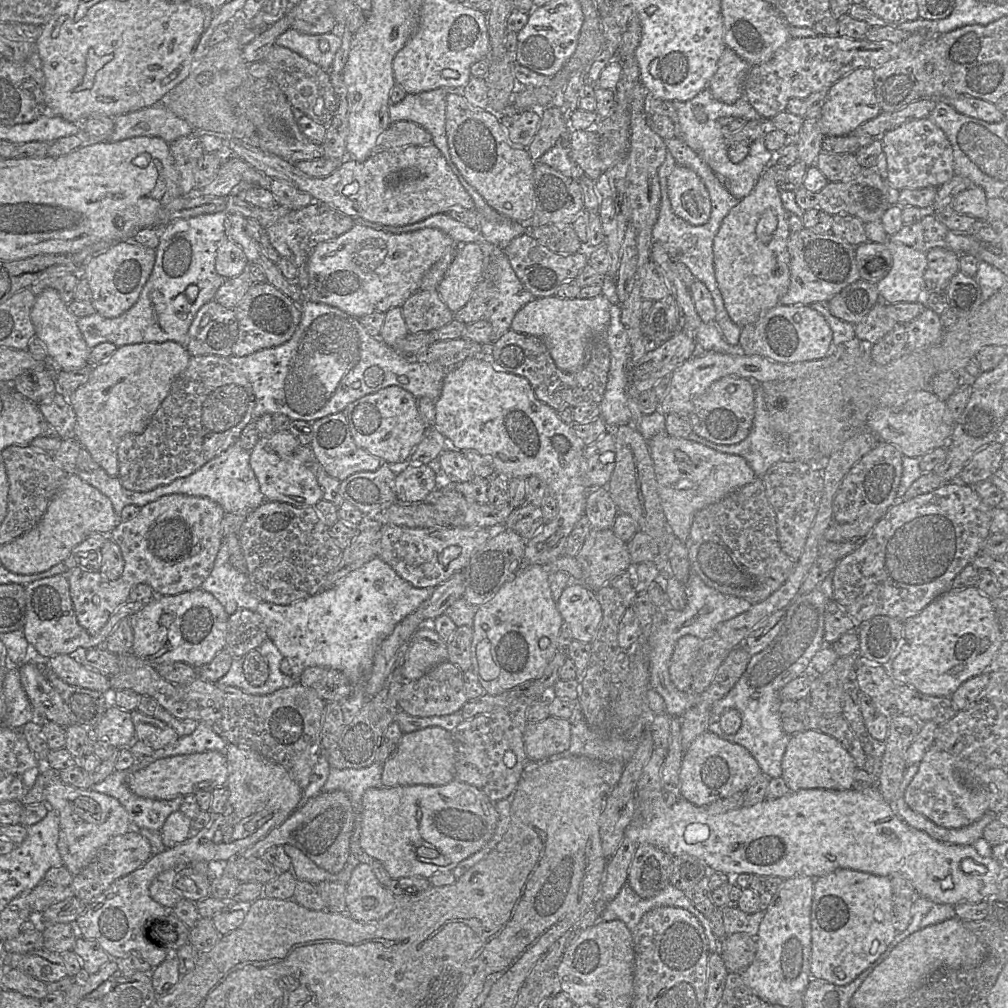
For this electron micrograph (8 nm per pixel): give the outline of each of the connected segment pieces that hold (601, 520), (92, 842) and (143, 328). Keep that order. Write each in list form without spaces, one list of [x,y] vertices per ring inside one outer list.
[[[607,488],[587,489],[585,516],[595,530],[611,529],[619,512]]]
[[[58,772],[52,775],[47,785],[45,803],[59,815],[57,847],[63,865],[73,876],[82,872],[111,838],[133,829],[130,816],[118,800],[91,789],[65,784],[58,777]]]
[[[221,211],[221,212],[212,213],[212,214],[202,214],[196,217],[188,218],[188,219],[177,219],[165,225],[160,230],[159,244],[157,248],[155,249],[155,262],[154,262],[152,272],[149,278],[147,279],[145,285],[143,286],[136,303],[131,308],[129,308],[126,312],[124,312],[123,314],[115,318],[105,318],[101,316],[100,314],[98,314],[97,312],[95,312],[91,315],[84,316],[77,319],[77,326],[87,346],[90,349],[92,349],[100,343],[110,342],[114,344],[115,346],[117,346],[118,348],[118,347],[122,347],[124,345],[129,345],[129,344],[163,343],[166,341],[173,341],[173,342],[179,343],[180,345],[186,348],[186,345],[188,343],[188,329],[191,325],[191,322],[195,314],[204,304],[214,299],[216,291],[226,281],[225,278],[217,274],[215,270],[215,260],[216,260],[216,253],[217,253],[218,246],[221,243],[221,241],[225,238],[225,220],[227,217],[228,217],[228,214],[224,211]]]

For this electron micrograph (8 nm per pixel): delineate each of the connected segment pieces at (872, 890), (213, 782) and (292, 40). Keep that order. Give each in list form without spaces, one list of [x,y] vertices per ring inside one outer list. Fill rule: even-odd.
[[[847,868],[837,869],[814,881],[811,909],[810,979],[822,979],[844,986],[856,979],[887,949],[897,932],[893,915],[894,892],[888,876]]]
[[[206,751],[176,755],[158,759],[129,775],[128,787],[139,797],[154,800],[172,800],[176,797],[195,795],[199,791],[210,791],[225,786],[228,767],[224,753]]]
[[[290,28],[277,37],[275,45],[287,48],[329,72],[342,42],[335,33],[308,35]],[[321,40],[328,42],[329,48],[326,52],[321,52],[318,48]]]

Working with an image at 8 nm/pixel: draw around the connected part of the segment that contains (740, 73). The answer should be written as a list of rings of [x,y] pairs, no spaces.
[[[727,47],[707,86],[713,98],[725,104],[735,103],[743,95],[744,81],[750,67],[735,51]]]

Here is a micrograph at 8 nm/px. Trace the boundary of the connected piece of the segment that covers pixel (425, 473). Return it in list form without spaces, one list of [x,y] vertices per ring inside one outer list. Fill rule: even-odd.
[[[409,464],[394,479],[397,501],[405,504],[424,501],[434,490],[435,480],[436,474],[428,464]]]

